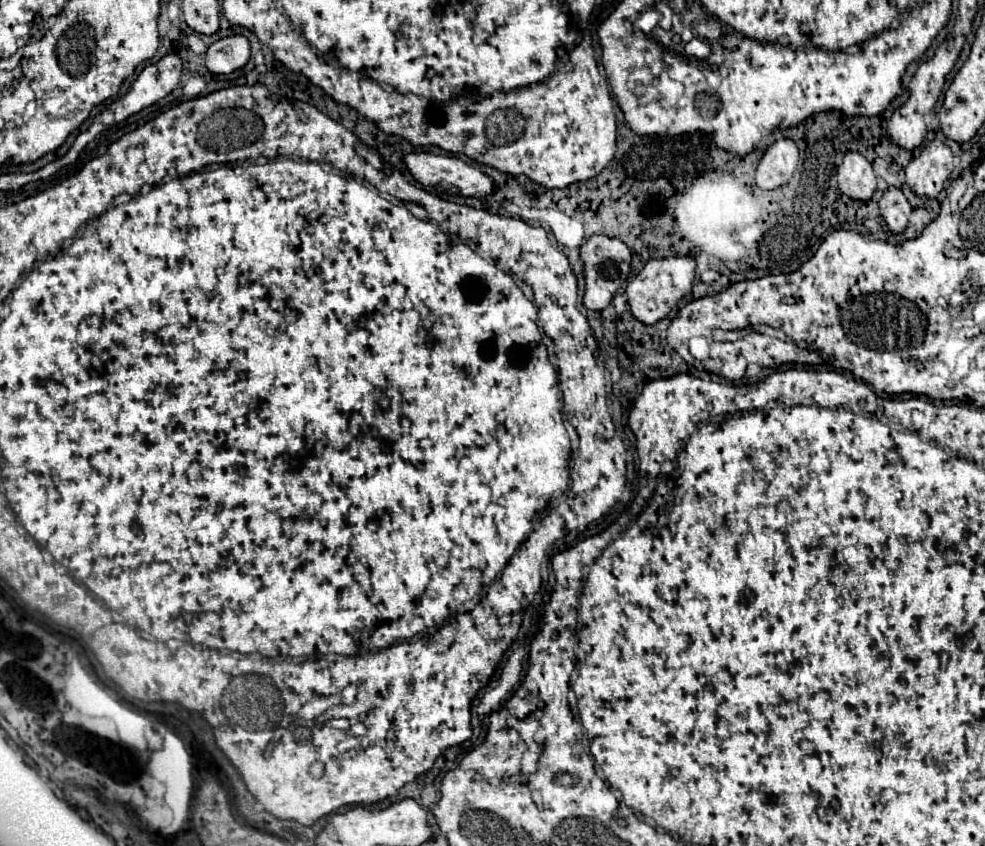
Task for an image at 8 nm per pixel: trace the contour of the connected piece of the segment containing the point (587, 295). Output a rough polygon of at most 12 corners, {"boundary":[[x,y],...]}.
{"boundary":[[606,235],[580,247],[586,309],[600,311],[630,273],[630,249]]}

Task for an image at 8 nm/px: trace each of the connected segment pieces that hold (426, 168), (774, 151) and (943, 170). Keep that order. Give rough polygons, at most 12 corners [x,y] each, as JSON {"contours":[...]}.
{"contours":[[[410,153],[424,187],[486,197],[494,181],[456,155]],[[792,139],[770,145],[758,163],[756,185],[778,189],[796,171]],[[932,141],[906,167],[918,197],[934,199],[954,169],[948,145]]]}

